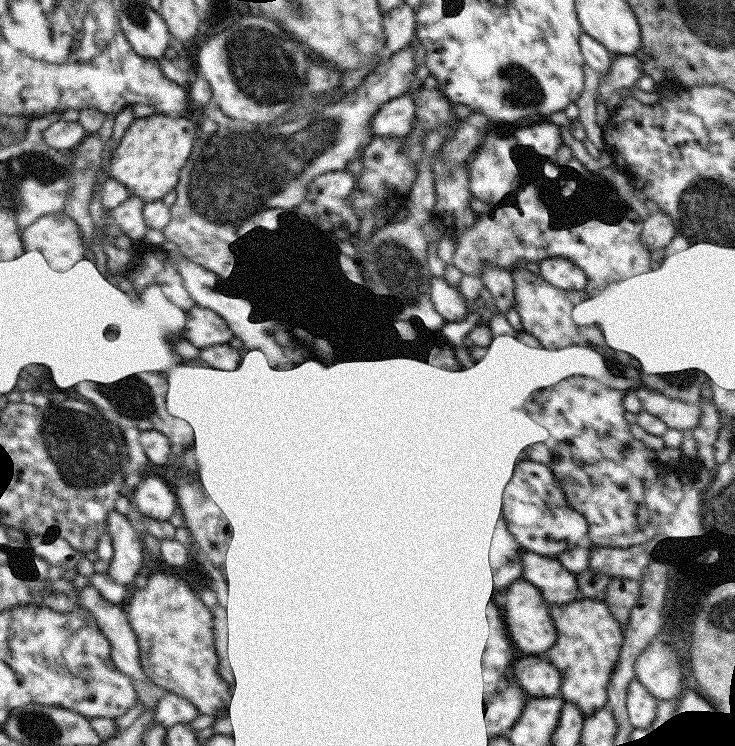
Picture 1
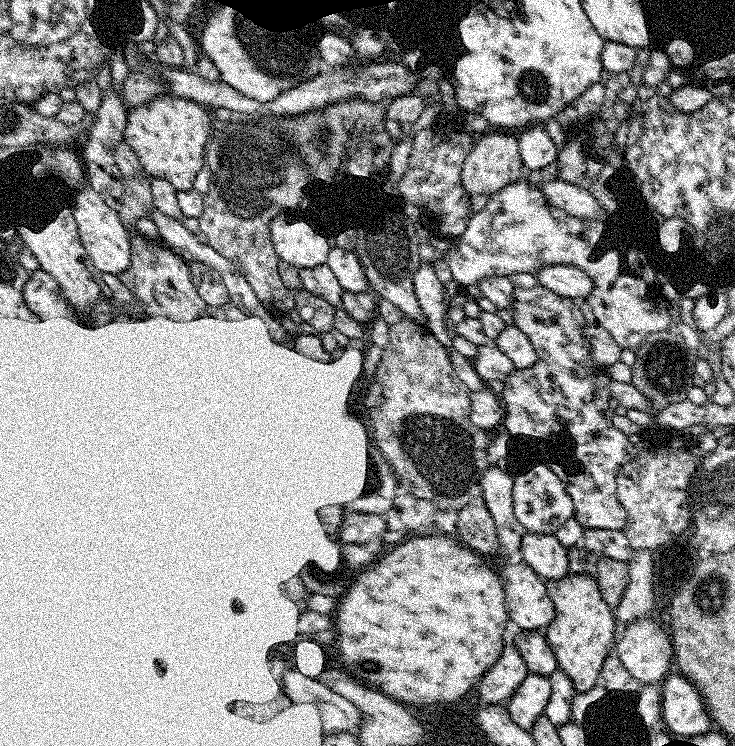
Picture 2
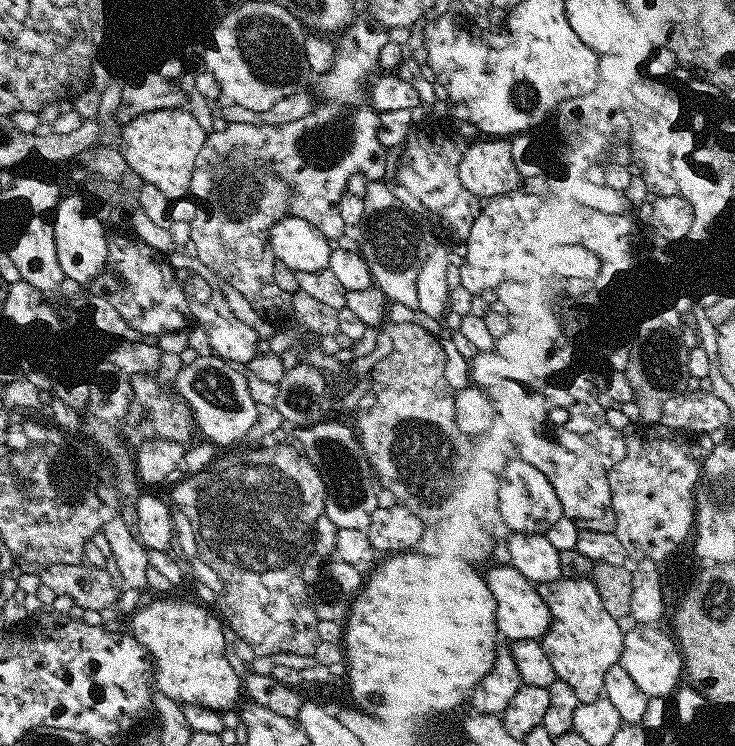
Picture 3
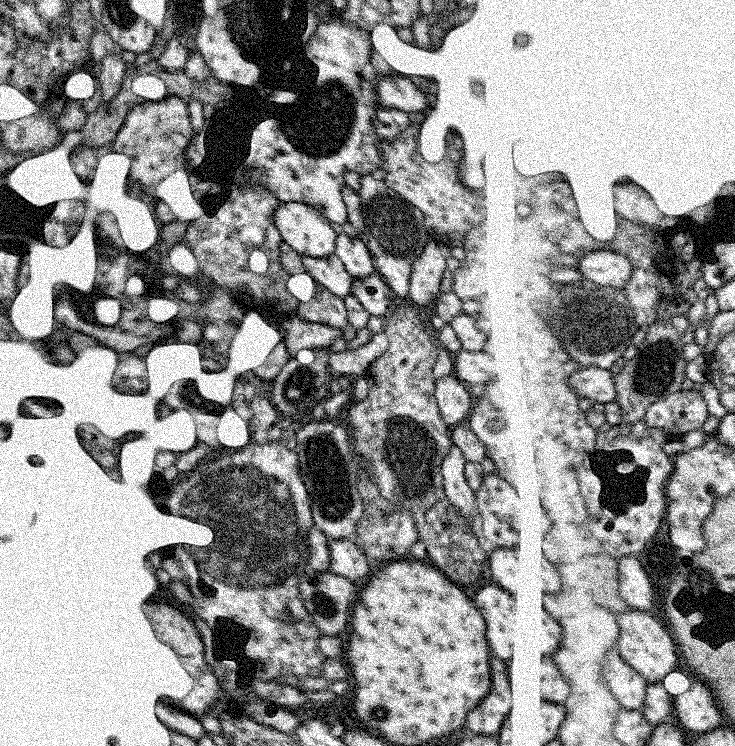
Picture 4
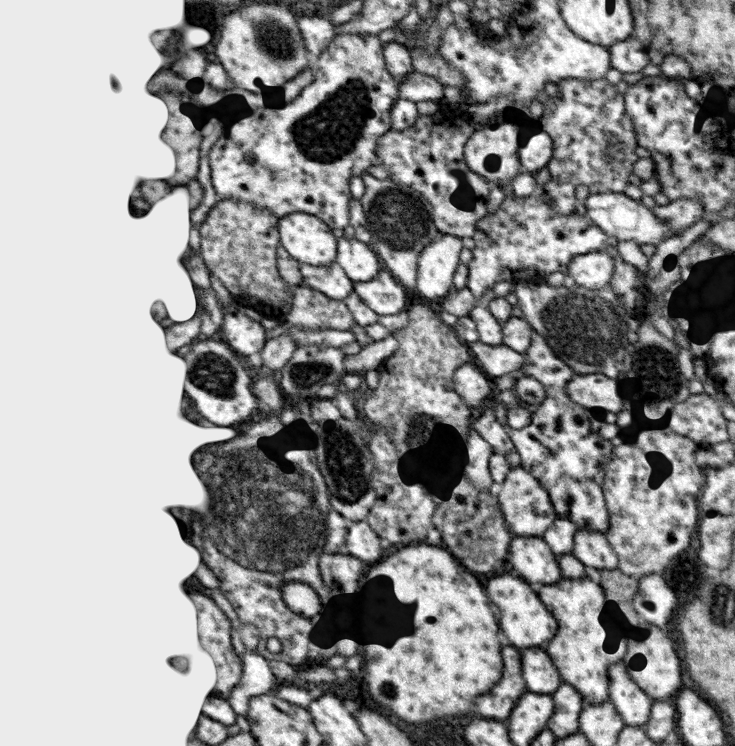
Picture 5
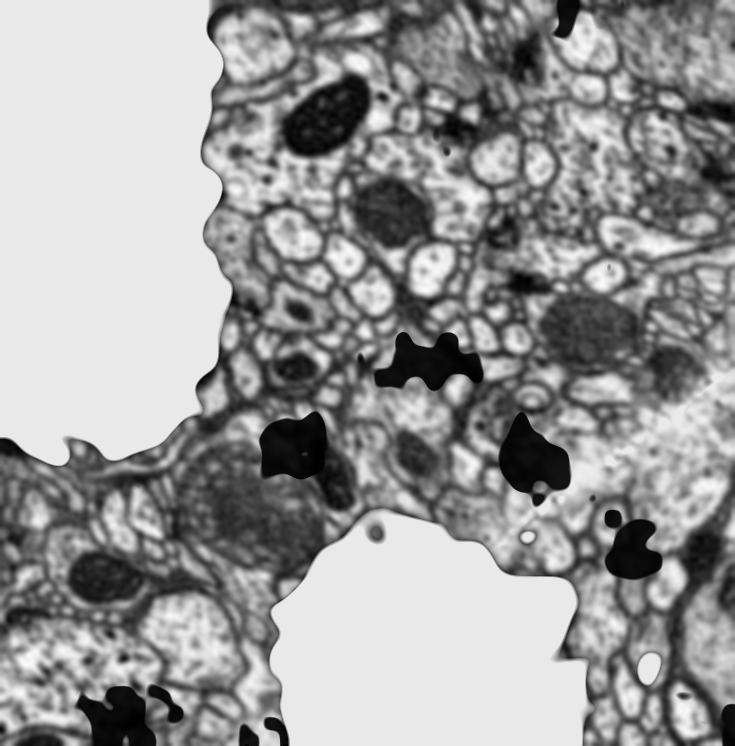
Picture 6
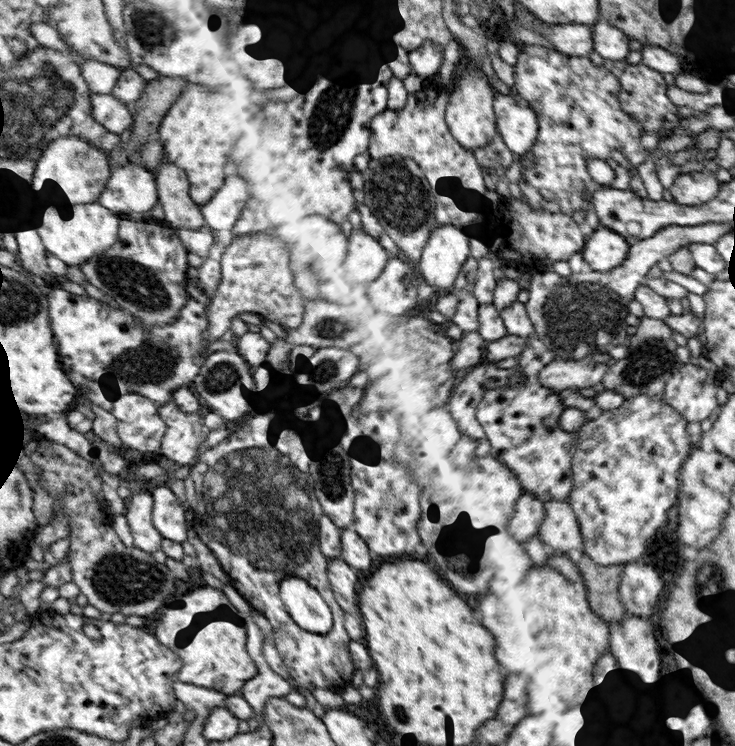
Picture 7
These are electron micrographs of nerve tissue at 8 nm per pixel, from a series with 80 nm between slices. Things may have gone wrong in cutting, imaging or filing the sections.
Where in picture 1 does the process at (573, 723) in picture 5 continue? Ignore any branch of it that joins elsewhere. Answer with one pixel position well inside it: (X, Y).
(568, 735)

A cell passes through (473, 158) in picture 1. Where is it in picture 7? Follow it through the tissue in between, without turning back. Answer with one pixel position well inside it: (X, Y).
(469, 116)

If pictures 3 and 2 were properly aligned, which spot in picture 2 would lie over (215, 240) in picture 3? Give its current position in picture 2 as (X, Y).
(224, 235)

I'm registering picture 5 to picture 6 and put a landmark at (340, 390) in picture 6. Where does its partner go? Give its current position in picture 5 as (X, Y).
(360, 385)

